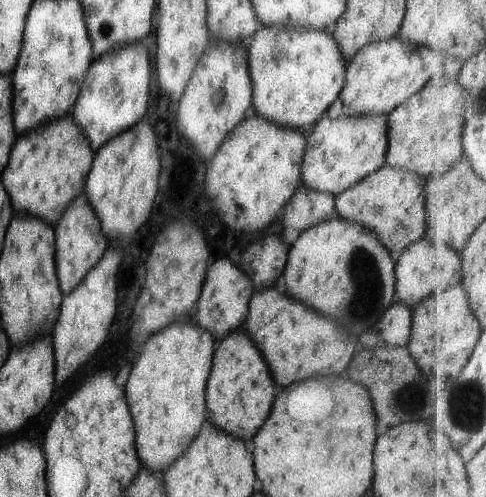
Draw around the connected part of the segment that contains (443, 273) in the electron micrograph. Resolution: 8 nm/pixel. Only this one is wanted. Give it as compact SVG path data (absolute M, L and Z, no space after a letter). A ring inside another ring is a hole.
M420 238L406 250L396 260L395 270L395 299L398 304L402 302L408 306L411 311L416 308L416 304L424 298L428 298L430 292L450 290L458 284L462 284L464 278L464 261L463 255L456 252L449 244L436 244L428 242L426 238Z

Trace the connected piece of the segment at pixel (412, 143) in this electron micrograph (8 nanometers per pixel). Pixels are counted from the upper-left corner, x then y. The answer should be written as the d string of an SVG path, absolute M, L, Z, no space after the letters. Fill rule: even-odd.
M453 72L448 80L426 83L408 100L404 100L396 110L392 110L388 114L388 146L385 165L402 170L410 168L412 174L422 172L426 176L436 172L442 172L442 174L450 172L452 166L460 162L460 158L464 156L468 94L470 92L460 84L460 79ZM420 140L422 140L422 152L420 152Z

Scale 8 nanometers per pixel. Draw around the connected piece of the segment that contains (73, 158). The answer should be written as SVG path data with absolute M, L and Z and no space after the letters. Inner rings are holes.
M71 112L17 137L8 166L1 174L14 214L34 214L36 218L42 218L55 227L64 210L72 206L72 200L85 192L85 182L94 155L95 150L92 150L88 138L76 126Z

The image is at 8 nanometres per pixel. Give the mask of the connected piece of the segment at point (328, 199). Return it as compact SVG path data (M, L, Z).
M300 183L296 194L288 200L281 213L281 222L285 228L304 232L324 220L335 215L335 196L320 194L317 190L310 190Z

